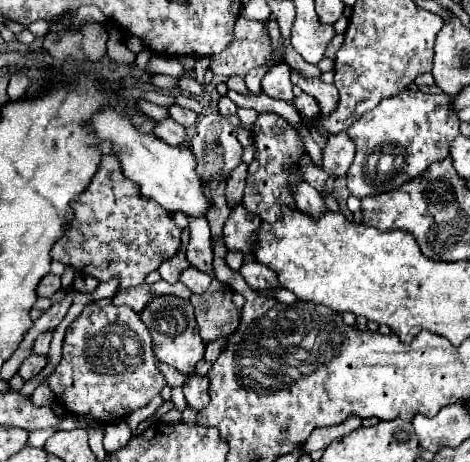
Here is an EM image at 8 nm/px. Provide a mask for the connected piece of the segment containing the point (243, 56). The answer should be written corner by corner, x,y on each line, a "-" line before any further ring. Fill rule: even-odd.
240,16
234,28
234,44
226,52
210,58
210,70
218,76
246,76
252,68
266,66
272,58
274,46
268,30
260,20

